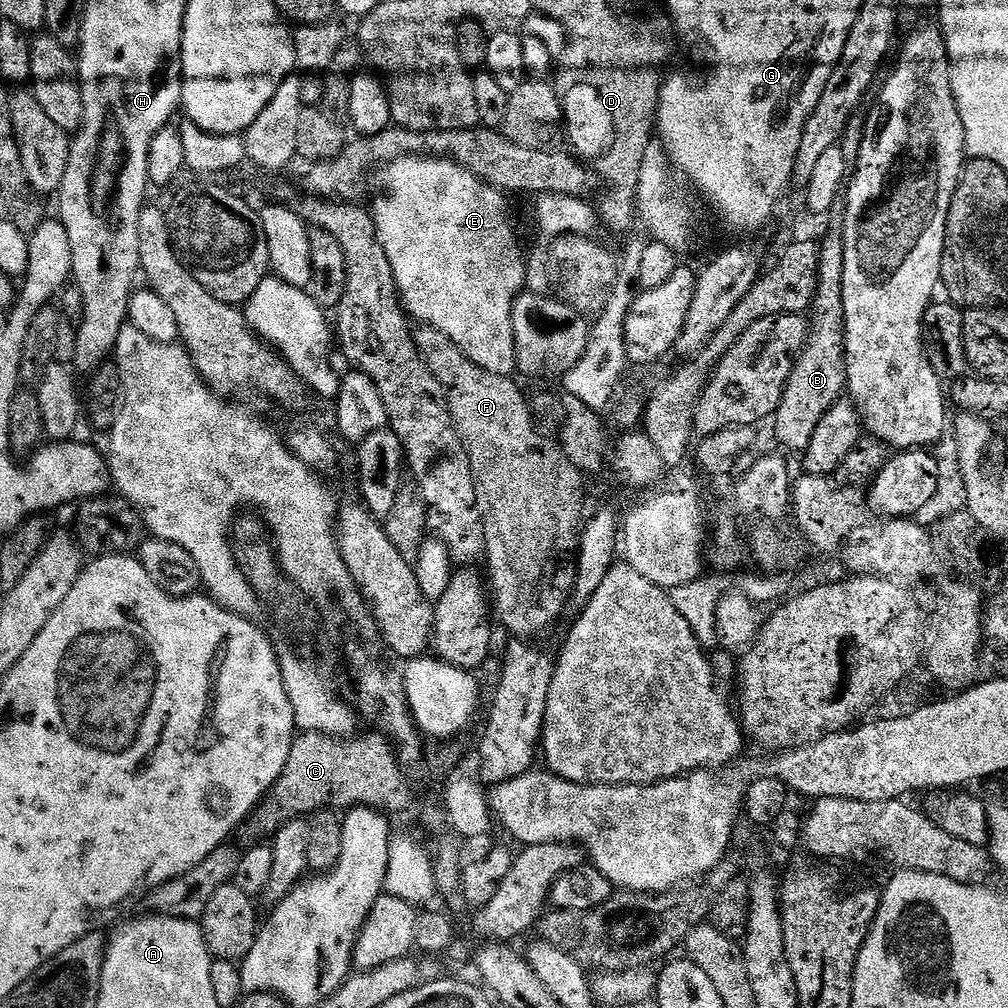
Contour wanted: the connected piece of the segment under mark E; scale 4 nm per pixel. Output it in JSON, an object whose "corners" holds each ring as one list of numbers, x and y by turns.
{"corners":[[423,154,400,156,397,160,388,161,387,164,383,165,382,170,375,173,375,176,376,188,380,193,373,198,372,204,370,203,372,221,376,227,378,242,382,246,382,250,386,250,386,258,390,258,390,266,396,279,396,291,405,313,413,321,420,320,416,322,446,334,446,338,450,338,450,342,454,342,454,346,458,346,462,350,465,358,474,362,482,370,499,376,512,376,517,369,514,330,511,328,511,310,517,296,525,291,528,265,526,255,524,256,523,250,520,249,520,240,516,237,516,228,512,225,512,212,508,209,509,197,498,188,488,187,483,180,477,179,472,172,467,172,461,164,438,156]]}

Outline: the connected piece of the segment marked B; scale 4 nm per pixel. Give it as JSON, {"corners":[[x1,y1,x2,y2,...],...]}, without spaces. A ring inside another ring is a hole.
{"corners":[[836,226,824,236,824,241,819,241,818,270,816,271,816,297,812,299,810,309,810,327,808,341,800,355,796,357,796,364,792,367,790,378,784,387,782,402,774,413,776,420,776,440,784,448,796,454,803,453,810,444,810,438,814,436,814,430,818,430,818,422,834,406,834,402,845,395,844,383,844,307,842,306,842,270,844,269,844,230]]}

